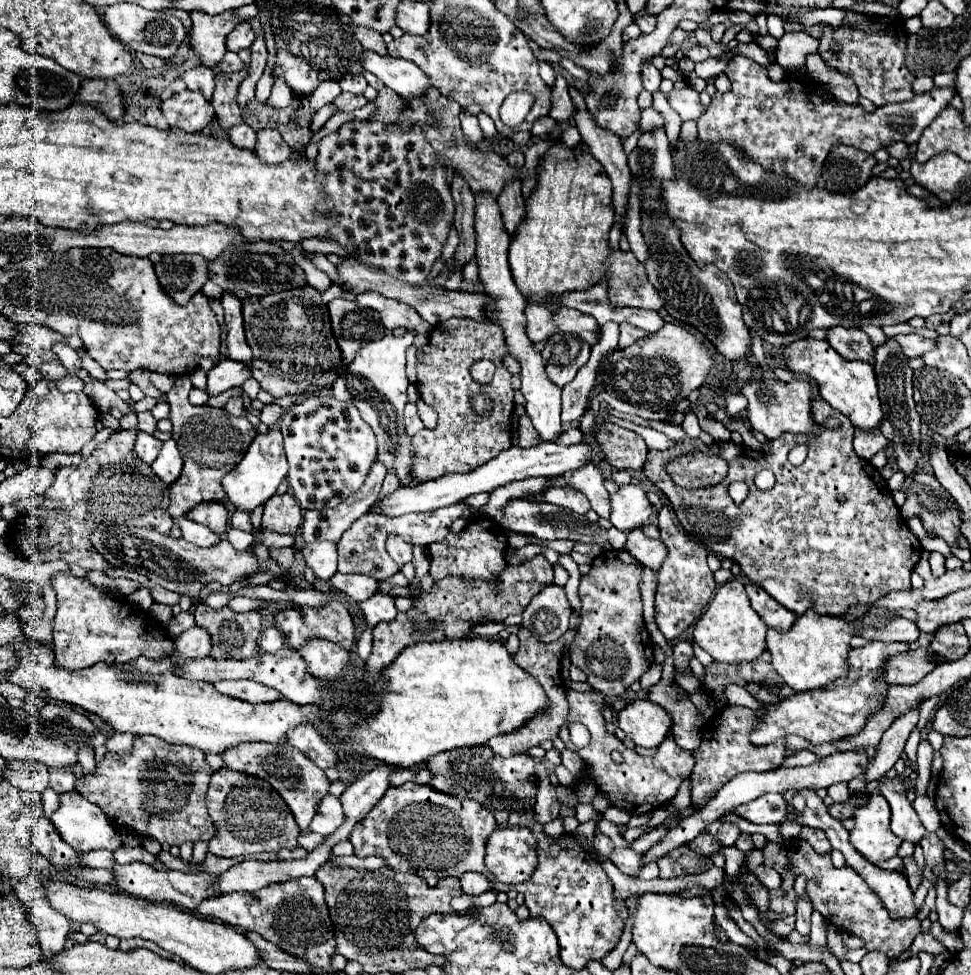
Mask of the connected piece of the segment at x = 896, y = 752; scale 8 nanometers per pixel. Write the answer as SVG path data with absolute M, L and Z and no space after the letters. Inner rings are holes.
M917 704L917 708L909 708L909 712L899 716L895 720L895 724L885 730L885 734L883 734L879 746L877 746L875 760L865 770L865 780L867 782L881 778L899 760L909 734L913 732L913 728L919 722L919 710L921 710L921 704Z

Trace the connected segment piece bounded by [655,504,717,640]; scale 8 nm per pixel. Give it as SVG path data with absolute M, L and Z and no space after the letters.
M665 504L659 512L659 530L661 540L669 548L669 556L665 558L659 572L659 586L655 592L655 622L663 636L667 640L673 640L679 638L703 614L703 610L715 594L717 582L713 580L713 572L707 566L709 552L697 538L677 530L677 526L671 520L671 510Z

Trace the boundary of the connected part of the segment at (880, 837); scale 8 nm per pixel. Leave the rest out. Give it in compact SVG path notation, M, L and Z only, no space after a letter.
M881 794L871 796L865 806L855 810L853 818L855 828L851 830L849 840L855 850L865 856L865 860L869 860L871 864L879 864L897 856L903 840L891 832L891 808Z

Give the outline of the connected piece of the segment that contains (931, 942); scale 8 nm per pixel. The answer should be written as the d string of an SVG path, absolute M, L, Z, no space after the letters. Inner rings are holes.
M921 932L917 938L915 938L915 942L911 944L911 948L909 948L909 952L911 952L911 956L917 956L919 952L929 952L929 954L941 954L941 952L947 952L947 948L939 942L939 940L935 940L929 932Z

